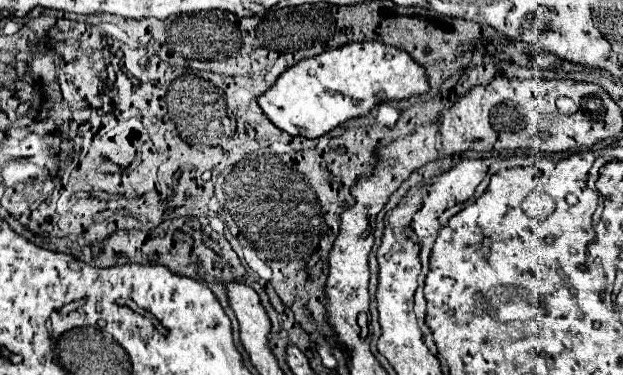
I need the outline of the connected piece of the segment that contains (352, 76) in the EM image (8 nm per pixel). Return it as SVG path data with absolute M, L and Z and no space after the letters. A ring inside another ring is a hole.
M363 41L341 45L295 63L257 97L257 105L281 131L293 137L301 135L317 139L347 119L369 115L379 103L393 99L401 101L405 97L427 93L427 89L425 71L409 53L379 41Z

